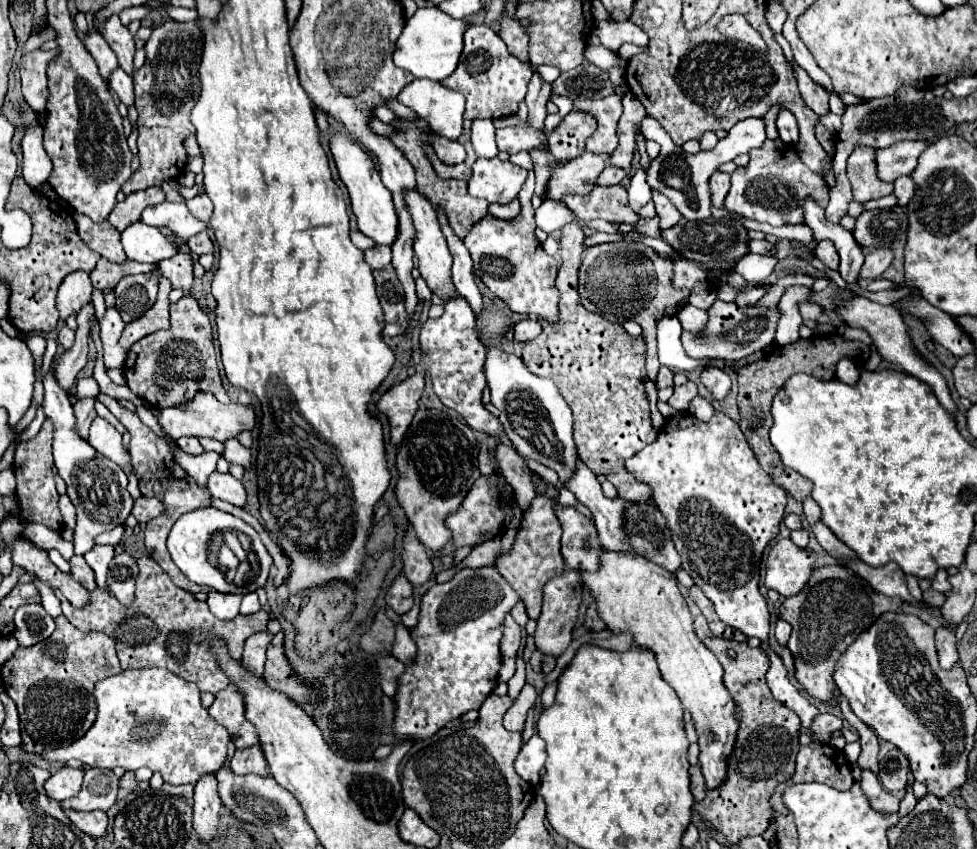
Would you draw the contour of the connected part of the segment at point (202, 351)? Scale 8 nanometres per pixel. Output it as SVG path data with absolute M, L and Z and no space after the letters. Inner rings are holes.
M182 296L178 302L170 304L170 322L170 328L164 330L164 334L150 334L128 348L124 376L130 390L154 408L182 404L186 400L192 400L200 390L212 392L218 402L230 402L218 372L210 320L202 312L194 296ZM186 380L196 382L196 386L178 386L178 382Z

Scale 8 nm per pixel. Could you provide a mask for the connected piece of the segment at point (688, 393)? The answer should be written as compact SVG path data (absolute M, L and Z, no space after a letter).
M688 380L688 382L682 384L682 386L674 386L674 394L670 396L668 404L670 404L674 410L688 410L688 404L690 404L690 400L692 400L696 394L698 394L696 384Z

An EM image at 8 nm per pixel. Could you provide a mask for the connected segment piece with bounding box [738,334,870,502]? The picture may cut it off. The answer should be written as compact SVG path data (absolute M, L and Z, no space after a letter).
M826 334L826 336L812 336L808 340L798 340L794 344L788 344L788 346L778 346L770 352L766 352L760 360L752 362L752 364L746 364L738 370L738 386L740 386L740 392L738 392L738 408L740 408L740 430L744 432L748 444L752 446L754 454L758 456L762 468L766 474L770 474L770 478L780 486L784 488L788 494L792 494L796 500L804 500L806 496L810 496L812 492L812 482L808 482L804 476L800 476L798 472L786 468L780 460L780 454L776 452L776 448L770 444L770 438L768 438L768 432L772 428L772 398L776 396L776 392L784 386L784 382L792 376L792 374L798 374L798 372L806 372L806 374L812 374L816 378L822 378L822 380L832 380L834 374L836 374L836 364L842 360L842 358L858 358L858 364L864 366L870 358L870 348L864 344L864 342L856 342L856 340L846 340L842 338L840 334Z

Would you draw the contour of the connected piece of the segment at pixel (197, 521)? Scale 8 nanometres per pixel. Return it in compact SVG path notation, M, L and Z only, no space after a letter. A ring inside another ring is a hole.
M198 508L198 510L192 510L192 512L186 512L182 514L176 524L172 526L170 530L170 536L168 536L168 550L170 550L170 556L174 560L176 566L180 566L180 570L196 584L204 584L204 586L210 586L212 590L216 592L226 592L226 594L248 594L248 592L256 592L258 588L262 588L268 580L268 572L270 572L270 566L272 566L272 556L268 554L266 546L262 544L258 532L246 524L244 520L228 514L228 512L222 512L218 508ZM228 530L238 530L238 532L244 532L246 536L250 536L252 540L252 548L258 556L258 562L260 562L260 572L258 576L248 584L248 586L234 586L230 582L226 582L224 574L220 574L220 570L216 566L210 564L208 560L208 542L212 538L212 534L218 534L218 532L228 532Z

